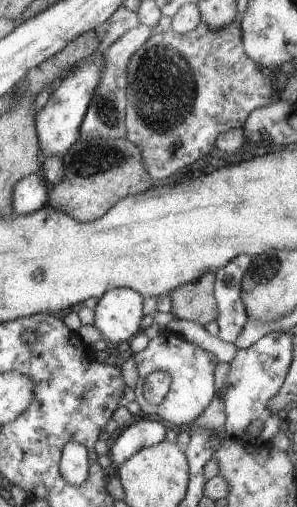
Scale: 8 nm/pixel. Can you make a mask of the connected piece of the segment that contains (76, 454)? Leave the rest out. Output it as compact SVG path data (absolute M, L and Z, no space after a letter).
M66 442L62 447L59 460L60 476L72 484L78 486L86 480L88 470L87 450L81 444Z

